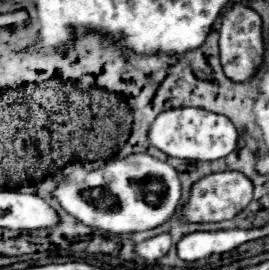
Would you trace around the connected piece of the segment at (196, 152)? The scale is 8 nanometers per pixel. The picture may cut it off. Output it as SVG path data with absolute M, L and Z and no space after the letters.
M180 107L160 112L148 130L148 140L152 146L162 150L166 156L184 160L224 158L236 148L236 138L236 128L226 116L214 116L208 110L194 107Z

